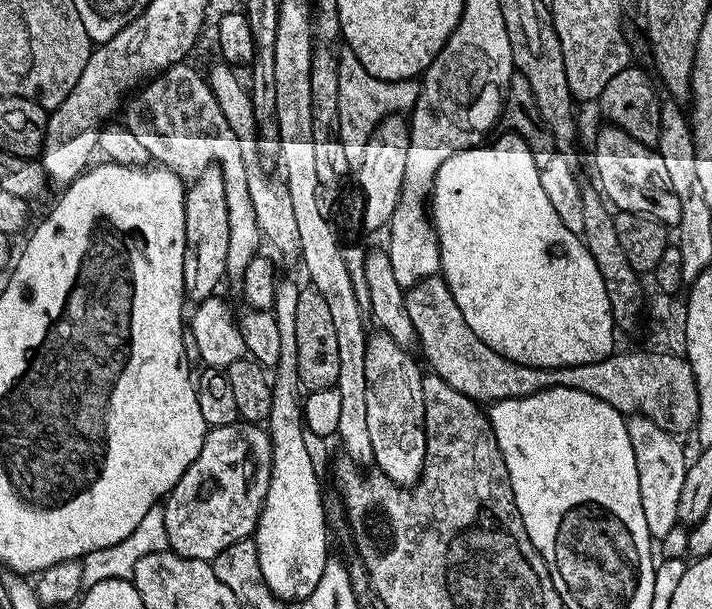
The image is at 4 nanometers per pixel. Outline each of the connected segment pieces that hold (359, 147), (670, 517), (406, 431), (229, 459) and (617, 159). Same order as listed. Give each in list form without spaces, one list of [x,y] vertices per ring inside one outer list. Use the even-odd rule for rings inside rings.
[[[347,46],[341,47],[338,55],[338,139],[342,142],[342,150],[346,150],[346,158],[349,165],[359,166],[362,162],[362,154],[366,154],[366,142],[370,142],[370,134],[385,120],[387,116],[411,113],[412,107],[420,96],[420,86],[416,80],[383,80],[374,78],[362,62]]]
[[[639,414],[629,415],[627,421],[630,446],[634,446],[634,458],[638,466],[638,490],[642,494],[642,514],[646,514],[646,530],[650,530],[653,541],[660,542],[663,536],[670,535],[678,528],[678,498],[682,495],[682,482],[688,473],[689,461],[684,460],[684,448],[676,441],[679,439],[661,421]]]
[[[376,330],[366,342],[366,423],[370,429],[370,446],[375,467],[390,482],[411,486],[420,479],[426,458],[426,430],[424,429],[424,403],[422,382],[425,373],[420,372],[413,353],[404,348],[386,331]]]
[[[237,422],[209,428],[198,458],[162,504],[169,549],[182,558],[210,562],[226,546],[249,539],[256,531],[271,469],[272,437],[259,423]]]
[[[604,126],[596,136],[596,153],[592,160],[596,163],[598,187],[609,205],[621,212],[640,212],[665,226],[679,225],[682,218],[682,202],[670,186],[666,165],[659,152],[639,144],[626,130],[615,126]],[[617,204],[617,205],[616,205]]]

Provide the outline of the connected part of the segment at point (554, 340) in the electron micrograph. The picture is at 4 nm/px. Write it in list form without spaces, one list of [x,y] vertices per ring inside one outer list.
[[[504,134],[501,140],[485,142],[474,148],[467,148],[442,162],[438,174],[432,183],[430,193],[430,219],[436,230],[440,243],[440,272],[448,283],[450,294],[454,294],[454,302],[458,310],[462,310],[462,318],[466,318],[466,326],[507,360],[531,368],[565,368],[566,366],[586,366],[613,355],[612,332],[614,321],[610,310],[610,298],[606,294],[606,282],[602,282],[602,274],[598,274],[598,266],[594,266],[594,258],[577,233],[566,230],[562,226],[562,218],[554,211],[554,206],[542,191],[540,168],[534,162],[526,142],[515,134]]]

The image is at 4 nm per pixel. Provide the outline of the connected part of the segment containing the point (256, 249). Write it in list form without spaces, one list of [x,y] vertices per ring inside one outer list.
[[[188,62],[171,64],[164,72],[151,77],[123,105],[122,123],[130,130],[130,134],[134,134],[134,138],[138,138],[138,142],[142,142],[142,146],[146,146],[149,157],[157,165],[168,168],[185,182],[195,180],[196,176],[202,174],[202,170],[206,170],[211,164],[220,169],[226,186],[226,210],[230,218],[230,242],[226,245],[227,275],[240,278],[243,277],[246,266],[250,266],[252,259],[261,251],[260,244],[262,245],[260,227],[254,214],[254,202],[250,202],[248,175],[242,162],[242,148],[234,130],[230,130],[230,122],[226,122],[226,114],[222,114],[222,106],[218,106],[207,79],[202,72],[191,68],[190,65]]]

